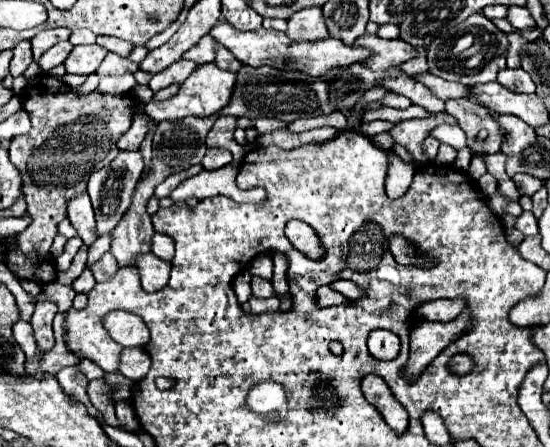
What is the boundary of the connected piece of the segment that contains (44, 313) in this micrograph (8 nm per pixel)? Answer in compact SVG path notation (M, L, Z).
M44 293L36 297L36 309L32 315L32 327L34 327L34 337L40 349L48 351L54 347L54 335L52 335L52 319L56 315L56 305L50 301L44 301Z

